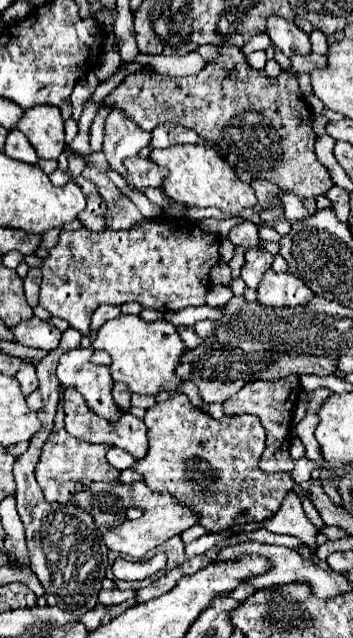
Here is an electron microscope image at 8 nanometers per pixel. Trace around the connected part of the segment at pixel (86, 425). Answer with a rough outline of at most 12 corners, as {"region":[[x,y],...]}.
{"region":[[76,387],[64,391],[66,431],[140,459],[146,425],[120,411],[116,421],[96,415]]}

